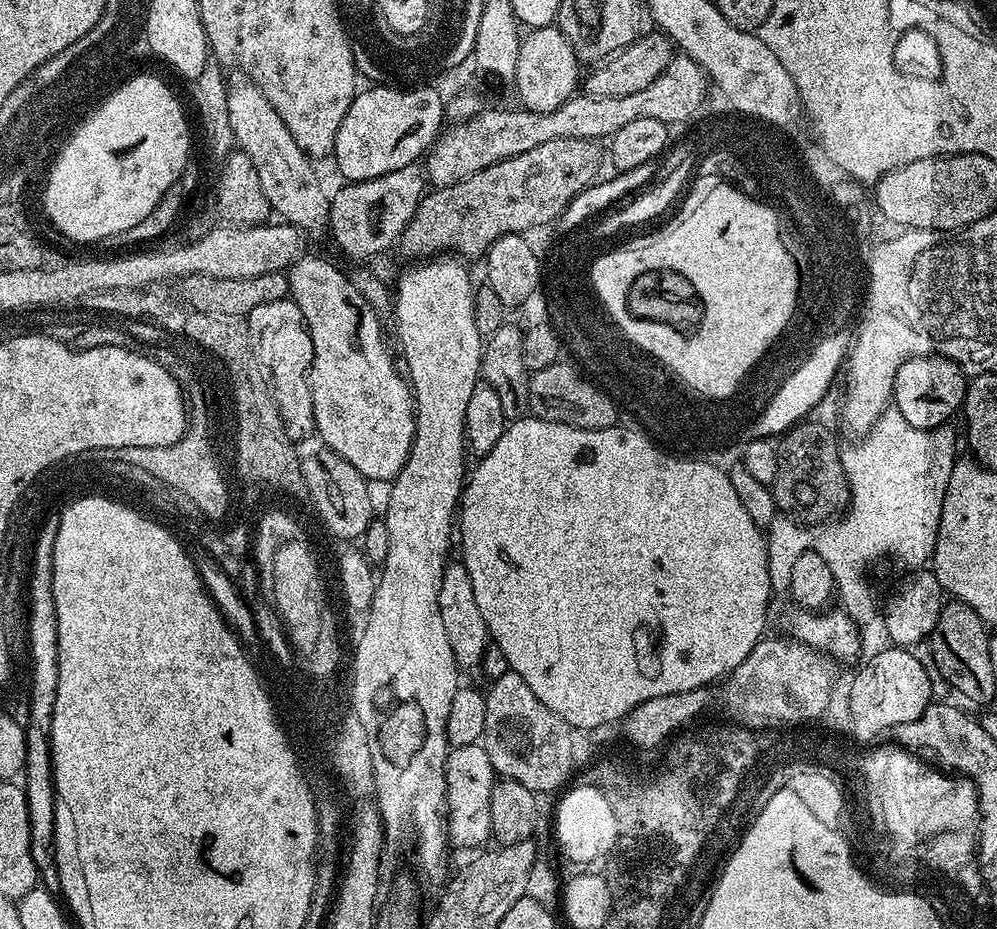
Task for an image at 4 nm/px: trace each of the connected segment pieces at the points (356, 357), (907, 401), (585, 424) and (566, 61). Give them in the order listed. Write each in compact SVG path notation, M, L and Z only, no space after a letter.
M305 254L300 257L300 259L296 260L294 263L292 263L291 268L287 269L286 275L288 277L288 291L290 293L290 299L295 302L295 304L298 306L298 310L302 310L302 318L306 322L306 326L308 327L308 333L310 334L310 342L312 343L312 363L311 363L311 372L309 374L309 384L312 387L312 394L313 394L313 417L316 419L316 432L318 433L318 436L321 436L323 447L329 448L331 452L336 453L337 456L342 457L346 462L350 462L350 466L354 466L354 470L358 470L362 475L364 476L364 479L369 482L375 482L375 480L385 480L385 482L391 482L395 480L398 473L402 470L402 466L407 462L408 455L410 454L410 450L412 449L412 439L414 438L414 434L416 433L416 409L414 407L414 401L412 399L412 389L410 387L409 381L405 379L405 377L402 375L401 369L398 367L396 369L396 364L394 361L392 361L392 356L390 353L388 353L388 344L386 341L384 341L384 332L382 329L380 329L380 320L378 317L377 309L369 307L369 304L362 296L362 294L359 293L359 291L355 288L355 286L352 284L351 279L346 275L344 276L344 272L340 268L335 268L334 265L331 264L328 260L323 260L320 256L311 256L311 254Z
M918 356L904 360L902 366L898 366L892 404L912 426L928 431L947 425L951 416L963 409L967 392L968 380L960 365L947 360L945 356Z
M557 362L546 366L542 370L531 373L528 377L528 412L543 420L553 420L569 424L575 428L610 428L616 422L616 407L602 394L601 389L589 388L588 384L578 370Z
M557 25L533 28L521 39L518 61L515 66L515 78L512 81L518 96L527 111L534 113L552 113L575 95L580 82L580 63Z

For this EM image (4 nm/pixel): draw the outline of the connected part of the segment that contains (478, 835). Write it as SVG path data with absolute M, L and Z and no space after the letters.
M483 743L452 748L446 762L446 806L448 811L448 839L460 848L476 848L489 843L492 835L490 826L490 794L497 782L497 774L486 754Z

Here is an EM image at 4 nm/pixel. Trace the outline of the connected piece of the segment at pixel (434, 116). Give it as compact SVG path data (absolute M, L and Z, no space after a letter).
M372 86L369 92L357 91L350 110L346 110L346 118L342 118L342 126L338 126L334 149L336 168L345 176L345 181L369 180L390 174L402 166L417 163L431 149L441 135L440 123L446 120L446 100L435 87L420 87L424 86L409 87L409 92L403 92L400 86Z

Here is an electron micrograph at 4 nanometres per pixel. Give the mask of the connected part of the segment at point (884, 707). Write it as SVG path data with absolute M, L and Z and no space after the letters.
M887 646L881 652L876 652L860 669L856 672L856 677L852 680L852 685L848 688L848 707L846 714L856 719L856 732L860 736L867 737L871 742L877 736L891 733L894 726L902 726L902 722L914 722L929 704L933 703L932 680L928 677L929 665L919 660L912 650L907 647Z

